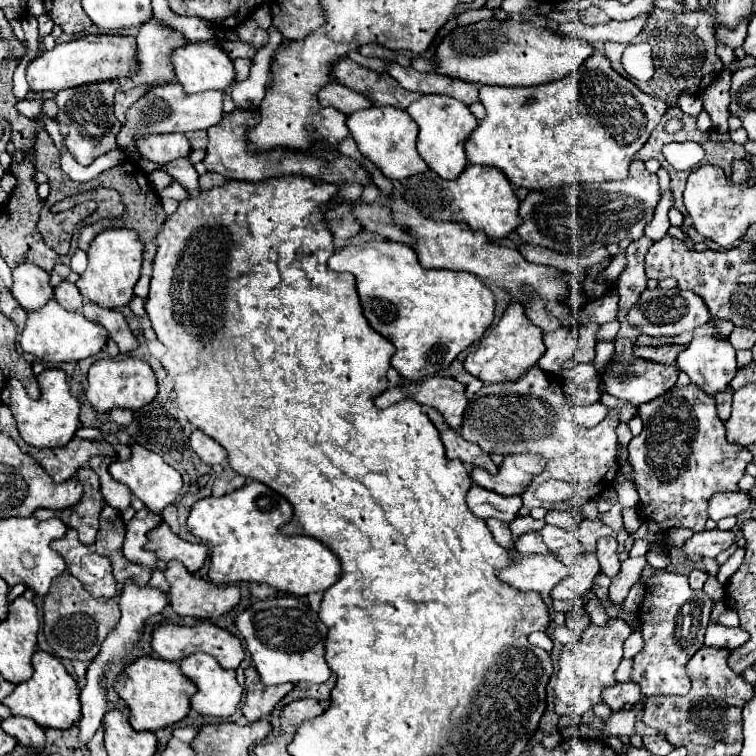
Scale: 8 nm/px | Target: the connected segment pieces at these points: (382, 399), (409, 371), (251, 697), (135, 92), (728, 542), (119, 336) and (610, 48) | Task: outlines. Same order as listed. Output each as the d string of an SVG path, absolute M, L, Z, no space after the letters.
M428 378L424 382L410 382L410 384L402 384L396 386L392 390L386 390L384 394L380 394L374 404L378 408L388 408L394 402L400 402L404 398L412 398L420 404L438 408L444 416L444 420L456 430L462 424L462 412L468 404L466 398L466 388L456 382L454 378Z
M372 240L360 246L346 246L332 254L328 266L336 272L350 272L356 276L364 316L376 332L396 346L392 366L408 380L420 380L422 376L448 368L464 348L484 336L494 320L494 294L476 276L452 270L426 270L418 264L418 256L412 246L400 242Z
M246 668L246 700L242 706L244 716L254 722L272 712L272 708L294 688L294 684L280 686L264 686L256 668Z
M132 86L128 90L118 90L116 98L114 98L114 114L118 120L124 118L124 112L132 106L132 102L136 102L146 90L150 90L148 86Z
M714 528L714 530L704 530L704 532L694 534L686 542L684 548L674 548L674 546L668 546L668 544L664 544L664 548L670 550L672 564L678 564L678 562L686 562L686 556L692 556L692 554L716 558L720 552L728 550L736 542L738 542L738 538L736 538L736 534L732 530Z
M86 302L82 306L82 314L88 320L92 320L92 322L96 322L96 324L100 324L100 326L104 326L108 330L110 338L118 344L120 354L130 354L132 350L136 350L140 346L138 338L132 334L132 330L128 328L128 324L126 324L126 320L124 320L124 316L120 312L100 308L100 306L92 304L92 302Z
M604 42L604 54L608 56L612 68L624 76L624 68L622 68L622 62L620 62L620 56L624 52L624 44L616 44L616 42Z

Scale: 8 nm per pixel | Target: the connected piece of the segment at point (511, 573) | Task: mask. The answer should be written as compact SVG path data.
M534 554L512 560L512 564L500 572L500 580L516 590L534 590L546 596L566 574L566 566L558 558Z

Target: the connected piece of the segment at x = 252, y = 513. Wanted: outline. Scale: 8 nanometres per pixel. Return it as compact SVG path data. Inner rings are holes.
M248 482L220 498L198 500L190 510L188 530L210 550L208 576L214 584L264 582L294 596L324 592L340 580L340 560L316 538L280 534L278 528L290 518L292 506L284 496L262 482Z

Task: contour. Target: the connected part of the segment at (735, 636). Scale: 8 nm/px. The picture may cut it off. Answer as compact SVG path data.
M710 624L704 636L706 646L718 646L718 648L728 648L728 650L742 646L746 640L748 640L748 634L742 628L728 628L720 624Z

